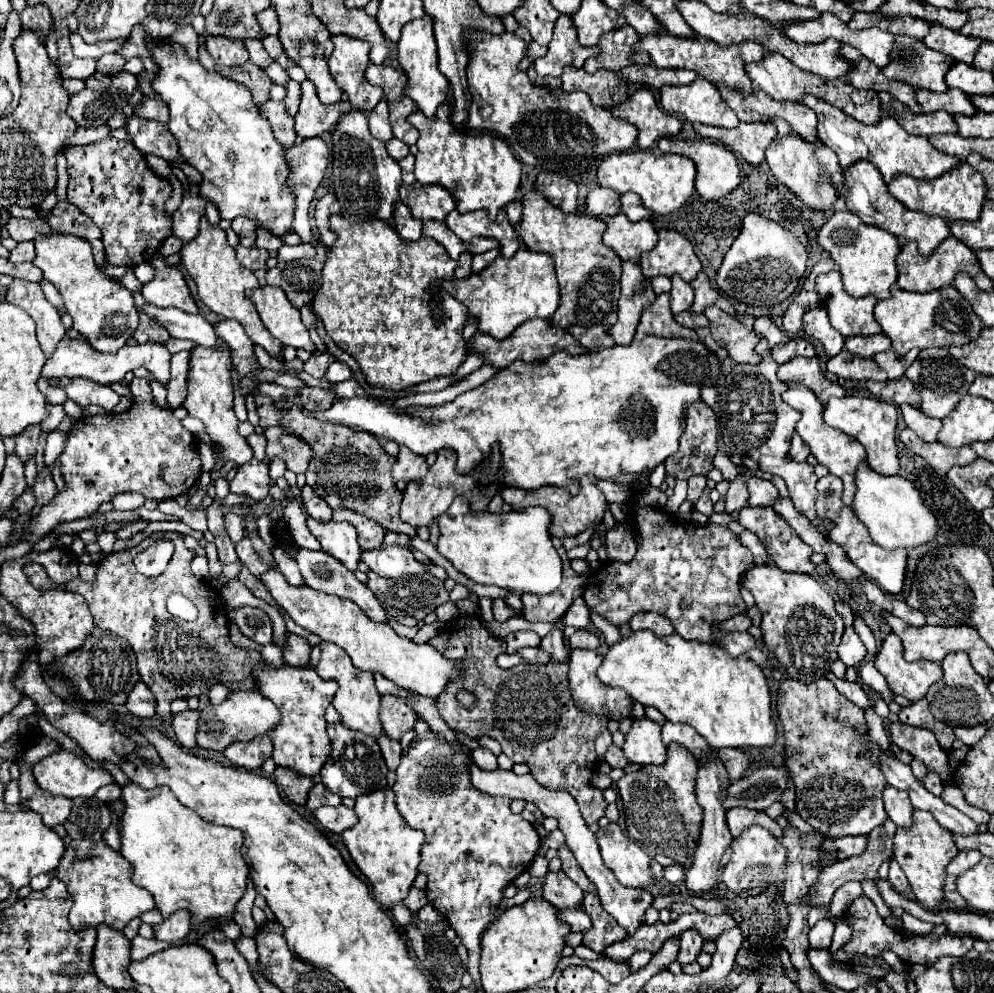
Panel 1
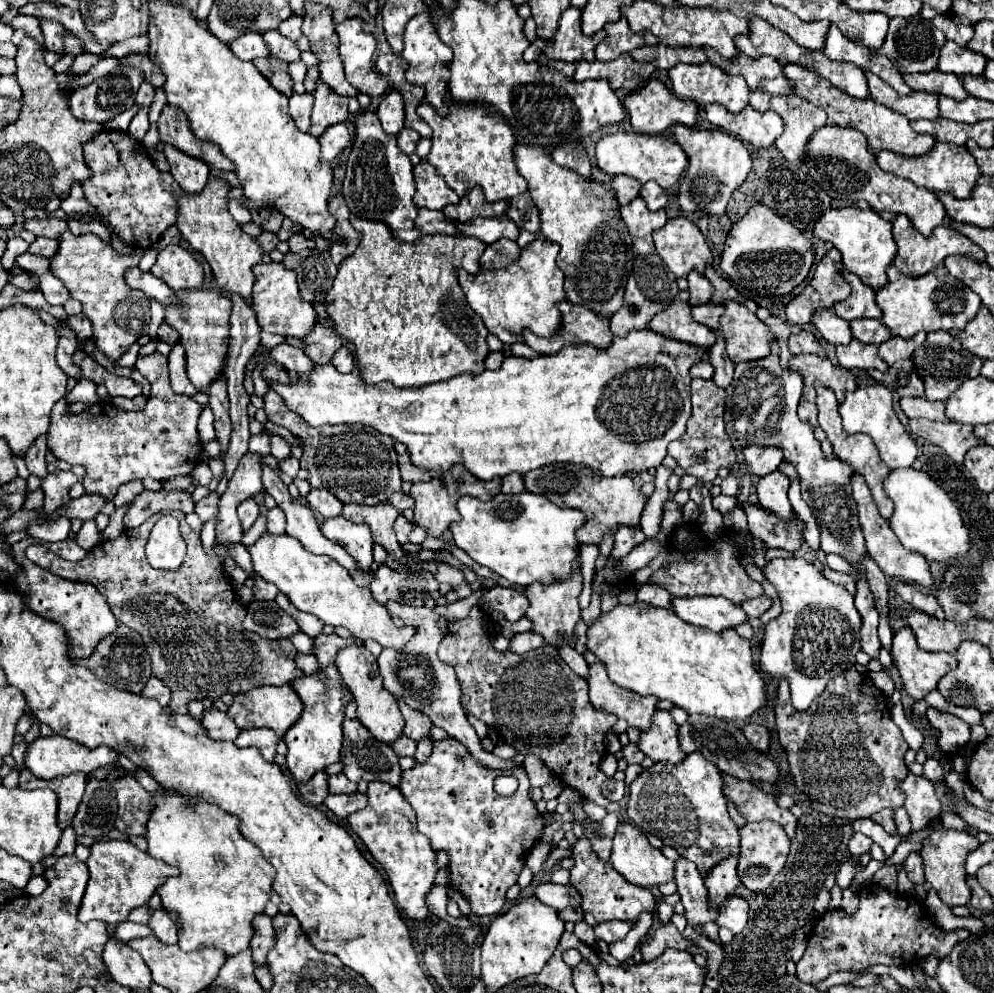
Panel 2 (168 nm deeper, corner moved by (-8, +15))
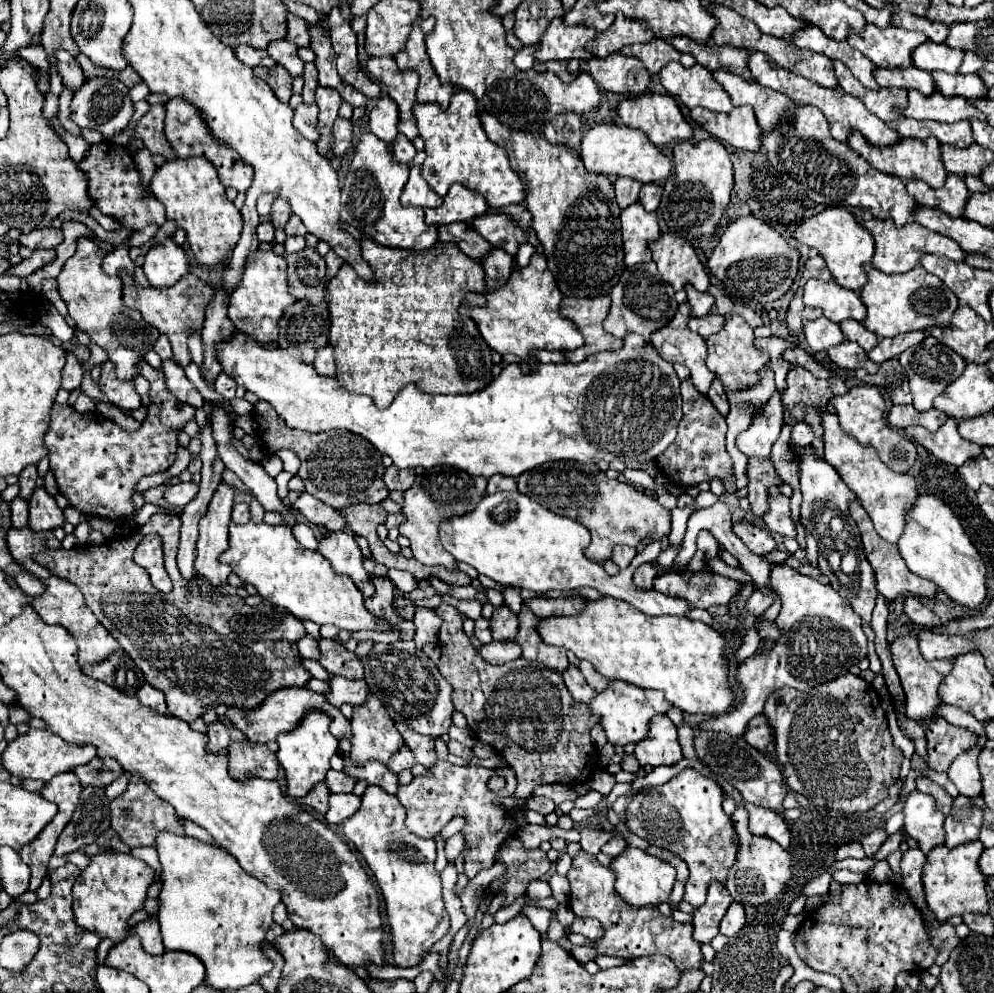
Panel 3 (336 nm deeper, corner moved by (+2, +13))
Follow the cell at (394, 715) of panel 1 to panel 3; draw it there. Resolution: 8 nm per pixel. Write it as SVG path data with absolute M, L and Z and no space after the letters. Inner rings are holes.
M403 721L397 723L397 729L399 729L399 733L403 735L405 745L413 751L417 763L421 763L421 765L427 767L427 769L433 767L433 763L437 761L437 757L435 757L435 749L433 749L431 739L425 737L425 735L419 735L419 733L415 733L415 731L411 731L411 727L407 727L407 723L403 723Z

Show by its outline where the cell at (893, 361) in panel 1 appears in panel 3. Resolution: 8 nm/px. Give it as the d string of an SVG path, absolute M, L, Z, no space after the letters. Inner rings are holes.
M909 331L909 333L893 337L893 339L879 339L879 345L873 347L867 355L871 361L881 365L893 357L899 357L905 349L923 341L923 337L925 337L925 331Z

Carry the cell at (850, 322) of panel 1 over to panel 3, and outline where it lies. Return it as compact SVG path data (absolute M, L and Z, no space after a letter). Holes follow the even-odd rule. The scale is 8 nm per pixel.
M809 279L805 283L803 301L809 307L823 309L823 315L833 323L841 323L845 319L865 321L867 317L867 307L863 307L861 297L851 289L839 287L839 283L835 281L823 283L817 279Z

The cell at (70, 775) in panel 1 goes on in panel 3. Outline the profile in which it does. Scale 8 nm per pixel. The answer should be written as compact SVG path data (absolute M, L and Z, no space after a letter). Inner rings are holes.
M29 729L25 735L19 735L15 741L7 745L3 753L3 767L19 779L49 781L57 773L65 773L77 765L89 763L95 755L95 747L91 745L71 745L47 729Z

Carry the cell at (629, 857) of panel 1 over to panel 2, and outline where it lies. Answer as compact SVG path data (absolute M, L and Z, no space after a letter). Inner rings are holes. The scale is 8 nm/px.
M621 823L617 827L617 833L613 837L613 851L611 851L611 865L633 885L637 887L653 887L653 885L663 885L667 881L673 881L673 861L667 859L659 849L651 847L647 837L643 835L641 829L637 829L631 823Z

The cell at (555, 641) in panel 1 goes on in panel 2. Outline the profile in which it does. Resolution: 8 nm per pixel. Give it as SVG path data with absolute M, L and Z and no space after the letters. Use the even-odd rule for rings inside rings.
M565 645L565 649L557 649L559 651L559 655L561 655L561 659L579 675L579 677L583 677L583 679L587 679L587 675L589 675L589 667L587 667L587 663L585 663L585 659L583 659L583 655L579 655L573 647L569 647L569 645Z

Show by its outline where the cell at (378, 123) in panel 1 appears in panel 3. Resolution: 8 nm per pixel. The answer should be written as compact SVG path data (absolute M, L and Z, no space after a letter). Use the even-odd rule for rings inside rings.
M381 97L369 113L369 129L385 143L397 137L397 105L389 97Z

